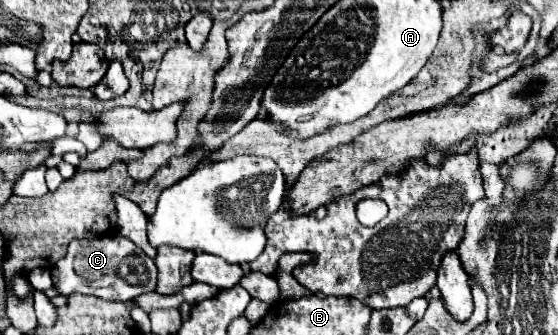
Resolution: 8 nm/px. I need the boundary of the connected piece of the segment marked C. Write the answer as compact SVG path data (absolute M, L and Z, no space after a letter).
M120 235L72 241L66 257L60 259L50 269L52 285L56 287L60 295L70 295L78 291L86 295L96 295L104 301L130 301L142 295L144 293L144 261L152 261L152 259L138 247L130 247L130 245L132 243Z

